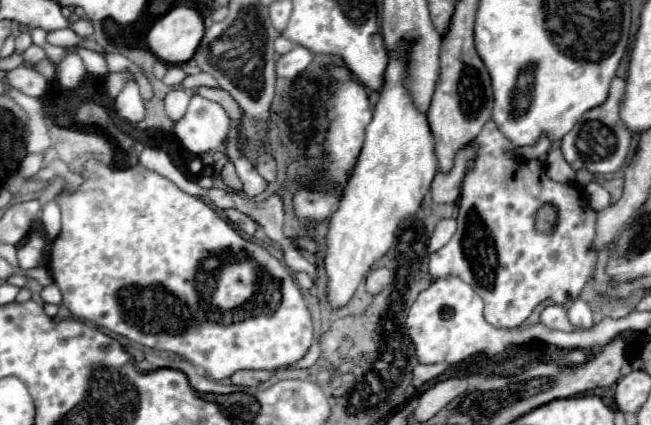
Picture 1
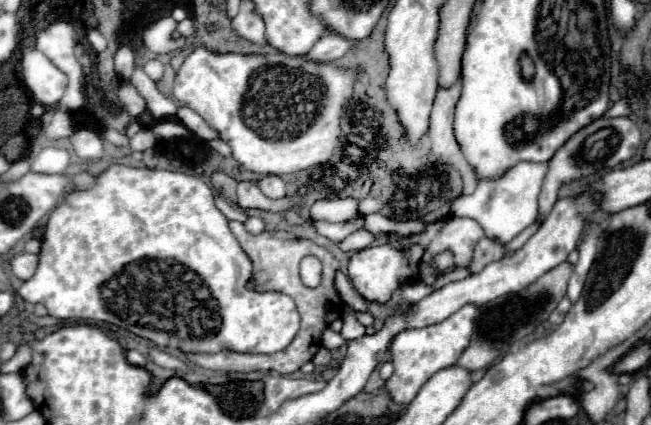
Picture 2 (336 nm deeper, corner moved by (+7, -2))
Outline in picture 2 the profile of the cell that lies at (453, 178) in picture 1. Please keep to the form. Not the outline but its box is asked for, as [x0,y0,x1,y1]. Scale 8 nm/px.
[430,80,478,194]

